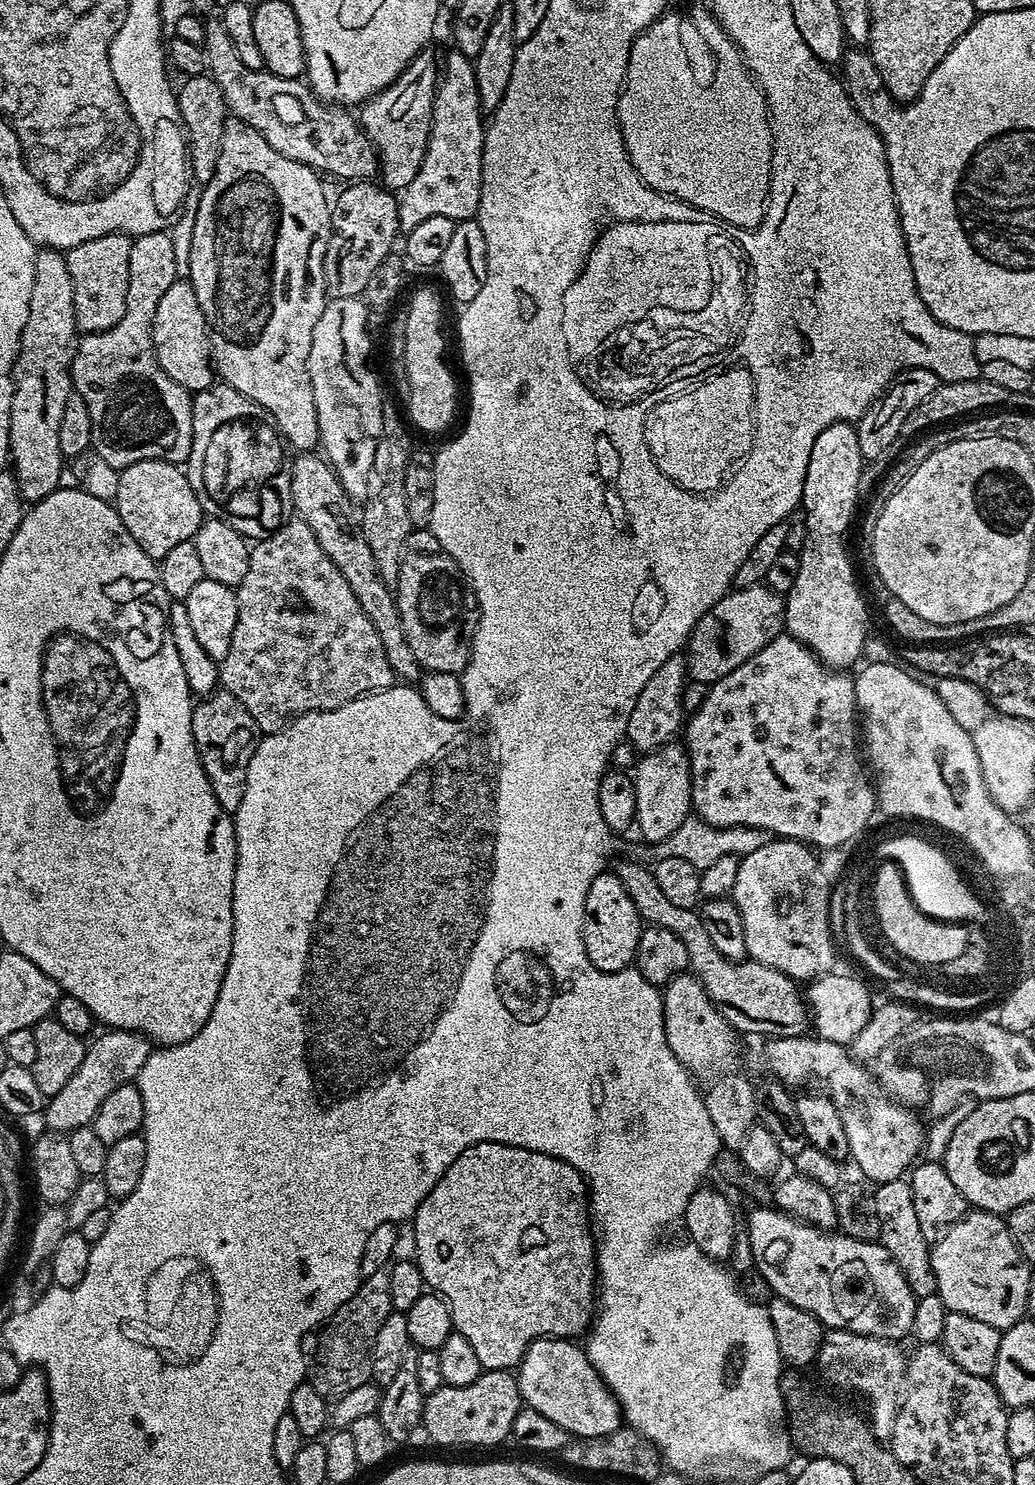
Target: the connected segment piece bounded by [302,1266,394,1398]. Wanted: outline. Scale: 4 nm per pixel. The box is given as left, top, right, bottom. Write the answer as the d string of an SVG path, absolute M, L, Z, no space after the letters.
M385 1266L374 1270L374 1274L363 1277L356 1293L350 1298L346 1298L346 1302L342 1302L342 1306L338 1306L338 1310L334 1310L331 1318L305 1336L302 1351L306 1361L306 1380L307 1383L314 1386L314 1390L318 1390L318 1394L322 1394L326 1398L339 1398L350 1394L350 1390L369 1383L372 1374L370 1350L374 1337L382 1327L382 1322L386 1322L386 1318L394 1311L390 1298L391 1273L391 1267Z

